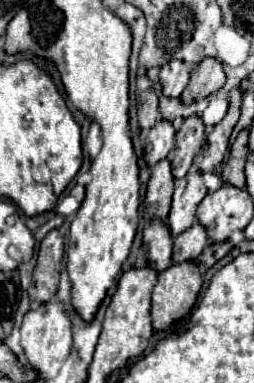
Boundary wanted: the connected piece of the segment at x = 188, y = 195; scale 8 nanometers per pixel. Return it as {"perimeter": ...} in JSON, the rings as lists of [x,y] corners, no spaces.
{"perimeter":[[[192,168],[184,178],[176,180],[174,200],[168,214],[168,226],[172,230],[172,236],[178,236],[186,228],[190,228],[196,220],[196,208],[206,196],[206,186],[202,182],[200,170]]]}

